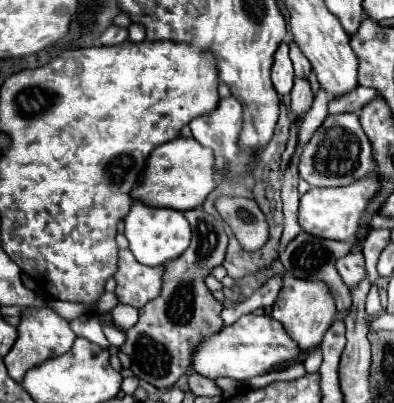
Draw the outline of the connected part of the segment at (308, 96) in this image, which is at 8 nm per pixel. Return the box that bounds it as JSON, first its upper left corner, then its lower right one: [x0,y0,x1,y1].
[290,80,314,122]

